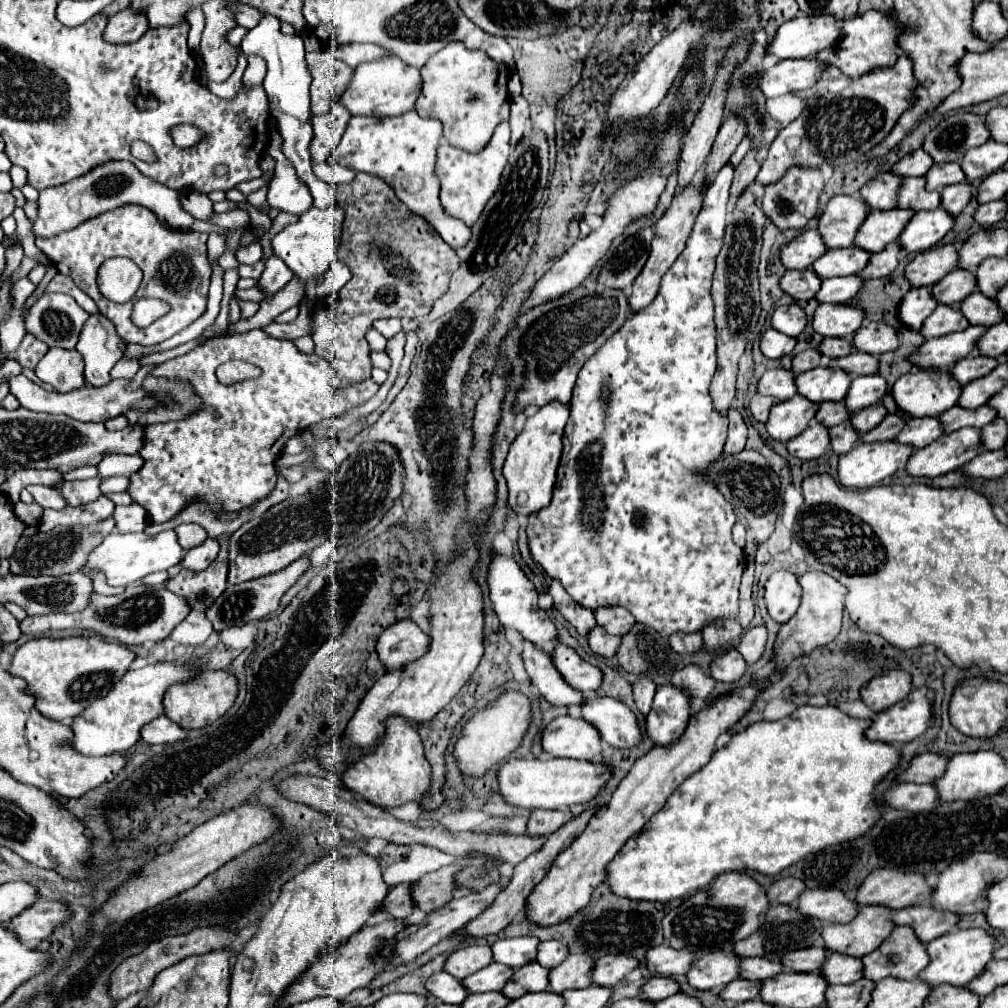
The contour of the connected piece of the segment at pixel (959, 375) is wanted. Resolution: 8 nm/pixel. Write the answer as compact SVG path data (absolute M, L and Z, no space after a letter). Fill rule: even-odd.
M974 356L974 358L962 358L960 362L956 362L950 368L950 374L964 386L976 378L986 376L990 370L994 370L998 366L998 362L994 358L986 358L986 356Z

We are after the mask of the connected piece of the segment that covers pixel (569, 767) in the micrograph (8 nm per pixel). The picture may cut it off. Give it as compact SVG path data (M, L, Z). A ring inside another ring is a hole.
M550 758L550 760L508 760L498 772L498 790L506 802L520 808L566 808L572 804L586 804L594 800L600 790L610 780L610 766L590 760L572 760L572 758Z

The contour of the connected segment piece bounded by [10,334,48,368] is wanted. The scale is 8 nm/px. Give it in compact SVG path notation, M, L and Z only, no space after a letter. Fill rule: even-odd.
M28 334L24 338L24 342L20 344L18 352L12 354L10 358L18 360L22 364L22 368L36 368L36 364L40 362L40 358L48 352L48 346L44 342L40 342L38 338L34 338L32 334Z

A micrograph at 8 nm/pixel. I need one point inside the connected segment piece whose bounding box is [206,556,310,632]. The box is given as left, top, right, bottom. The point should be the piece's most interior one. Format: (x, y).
(239, 604)

